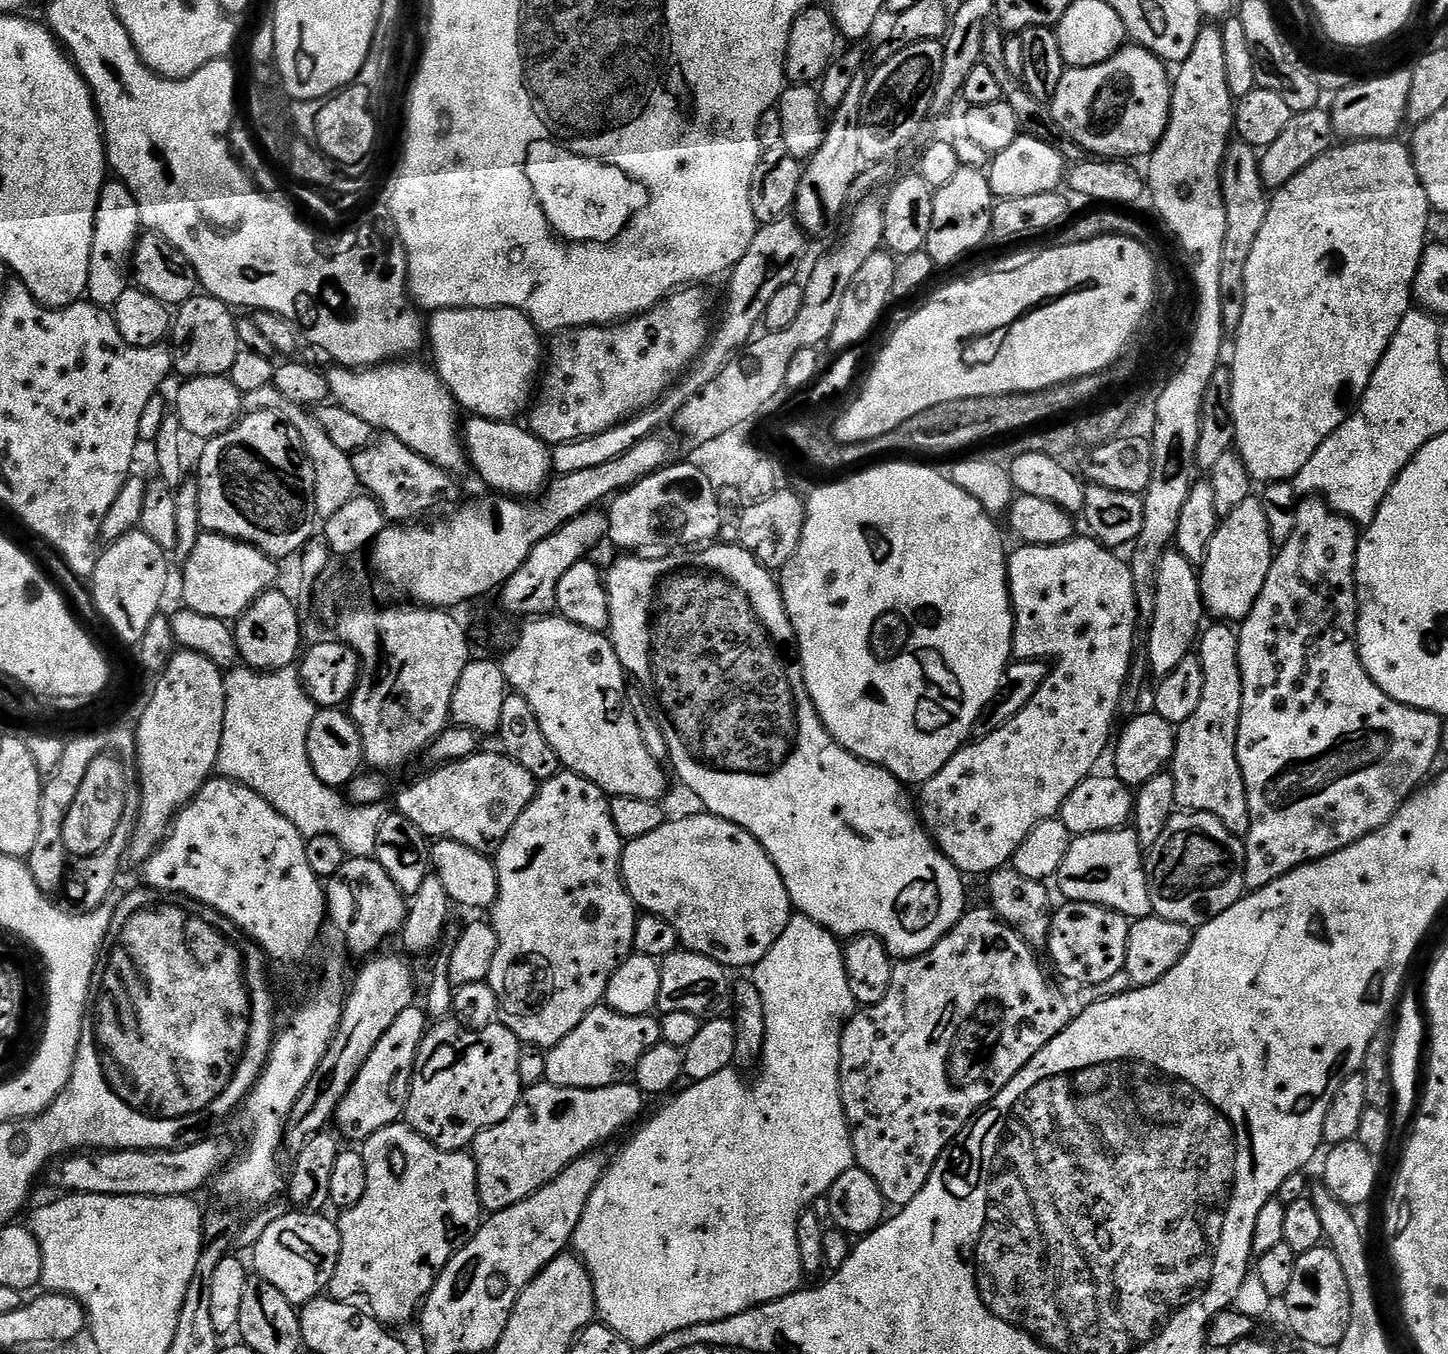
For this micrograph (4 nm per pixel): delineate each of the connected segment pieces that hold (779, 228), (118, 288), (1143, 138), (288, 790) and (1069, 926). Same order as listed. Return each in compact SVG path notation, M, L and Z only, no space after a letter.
M785 218L775 220L769 224L757 227L754 242L750 242L750 250L746 250L746 254L732 269L728 280L728 301L724 304L724 317L720 320L720 325L715 325L714 331L711 333L708 347L700 353L695 364L692 365L690 371L679 381L678 386L673 387L655 406L631 417L627 422L618 424L608 432L603 432L597 436L591 436L585 440L579 440L573 444L557 444L551 449L552 467L559 475L574 474L577 470L591 470L594 466L598 466L602 462L610 462L610 458L618 458L622 454L626 454L626 450L630 450L630 446L634 446L642 438L653 435L657 431L659 424L664 424L673 419L680 407L685 404L692 396L696 396L702 391L707 384L714 382L714 378L718 378L718 374L728 365L728 361L737 355L753 339L752 331L757 327L761 327L764 311L770 302L770 298L774 298L774 294L778 294L778 290L782 290L782 286L793 283L797 279L796 271L800 268L800 263L804 260L804 243L806 237L804 231L800 229L800 225L795 219Z
M110 180L100 191L98 210L95 212L94 242L91 244L90 272L87 275L87 299L100 307L115 307L132 284L132 262L136 244L142 235L143 224L137 200L127 184Z
M1125 46L1098 66L1068 68L1050 101L1056 127L1096 158L1147 157L1164 137L1170 118L1172 80L1167 70L1165 61L1139 46Z
M237 666L225 675L224 689L226 690L226 714L224 715L224 725L222 726L222 746L218 750L218 758L216 759L219 775L223 779L236 780L240 784L245 784L247 788L254 790L254 794L266 798L266 802L270 802L270 806L274 806L274 810L278 810L278 814L282 814L287 820L294 822L294 826L305 838L309 836L329 836L330 838L335 838L341 844L342 850L346 850L349 857L358 860L375 857L376 847L378 846L378 830L382 830L382 822L386 815L385 805L379 803L359 808L357 804L346 799L343 791L326 786L322 782L322 778L318 778L318 774L314 774L314 766L310 766L310 754L306 750L306 738L310 734L310 722L314 722L318 709L302 686L299 667L280 668L277 672L258 672L249 670L244 666Z
M1064 902L1053 911L1052 925L1048 935L1047 955L1052 955L1056 968L1068 980L1073 980L1073 985L1093 984L1094 982L1106 982L1106 978L1114 978L1114 974L1124 971L1126 962L1126 946L1128 945L1129 917L1123 916L1109 908L1103 908L1097 904L1086 902Z

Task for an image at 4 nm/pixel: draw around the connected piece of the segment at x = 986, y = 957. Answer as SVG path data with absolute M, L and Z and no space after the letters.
M969 907L963 918L926 955L901 959L893 967L890 990L886 990L886 998L882 998L882 1002L861 1007L845 1024L840 1034L840 1093L848 1129L852 1131L855 1167L866 1170L866 1174L878 1182L878 1190L882 1190L889 1205L903 1206L914 1202L914 1198L922 1194L922 1186L926 1186L938 1158L952 1145L956 1135L967 1128L972 1117L981 1108L985 1108L1032 1061L1034 1054L1041 1052L1067 1024L1072 1023L1074 1009L1069 997L1063 996L1052 985L1051 978L1044 973L1036 956L1039 956L1037 949L1031 948L991 907Z

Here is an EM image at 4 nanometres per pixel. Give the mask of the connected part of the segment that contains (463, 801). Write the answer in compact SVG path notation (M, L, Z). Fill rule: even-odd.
M481 750L470 758L437 767L432 771L436 772L401 790L395 811L410 818L410 822L414 822L414 826L418 826L418 830L422 830L425 836L433 841L453 840L479 852L495 854L500 848L500 843L510 834L514 822L522 818L522 810L526 810L526 806L530 806L530 802L536 798L538 781L532 777L530 770L518 766L518 762L503 754L495 756L492 752Z

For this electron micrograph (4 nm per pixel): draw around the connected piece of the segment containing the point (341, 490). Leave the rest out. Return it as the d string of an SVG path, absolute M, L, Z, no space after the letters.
M272 384L244 393L242 406L245 415L262 412L278 413L298 430L298 434L301 434L307 456L314 466L315 510L319 519L325 520L332 517L335 512L341 510L352 498L357 496L360 487L357 482L357 474L354 472L351 455L339 450L338 446L331 442L330 436L326 434L326 430L323 430L321 423L318 422L313 413L301 411L296 405L290 403L288 399L283 398L282 394Z

